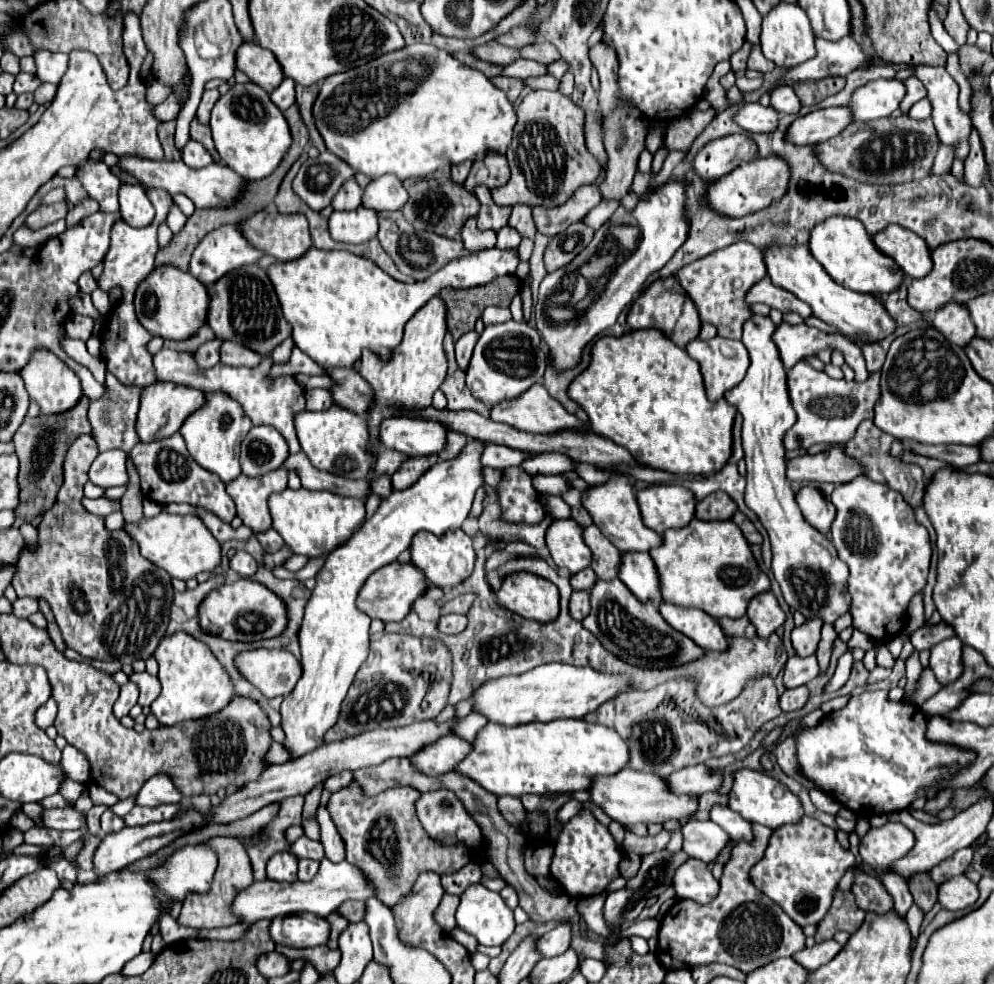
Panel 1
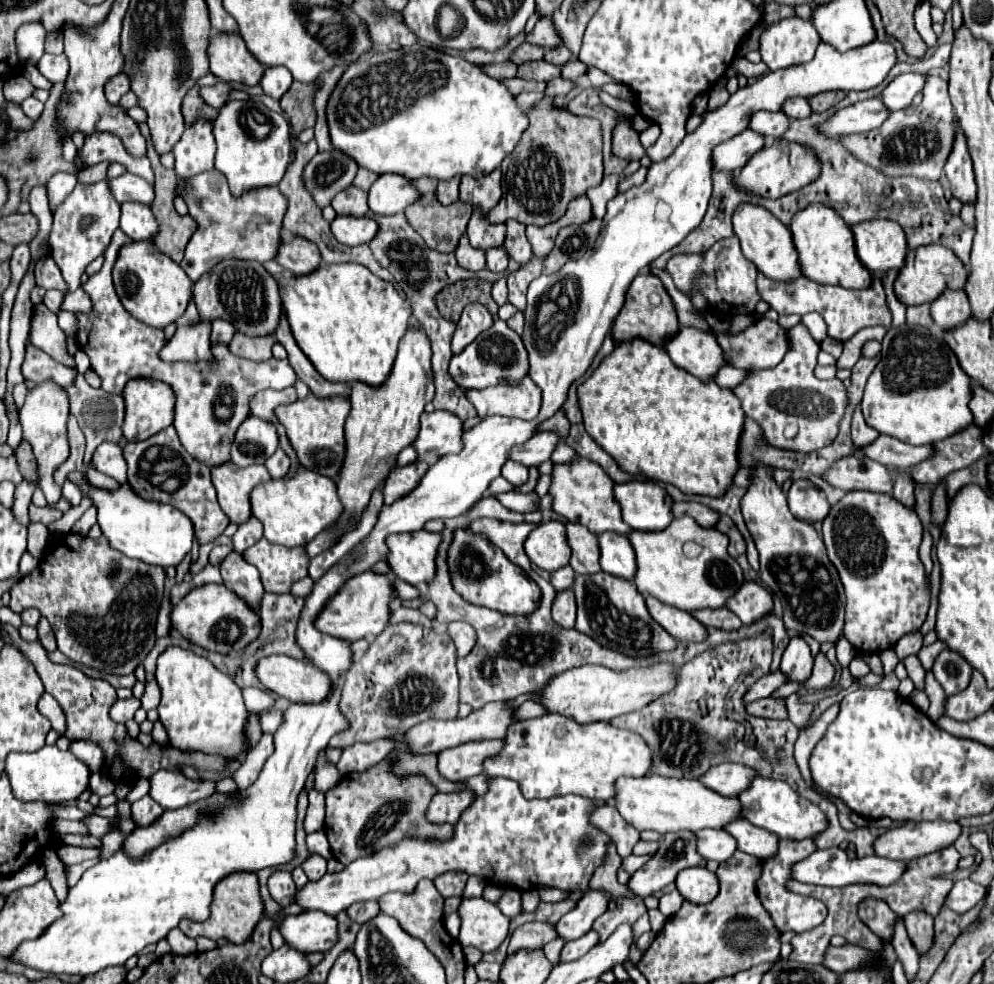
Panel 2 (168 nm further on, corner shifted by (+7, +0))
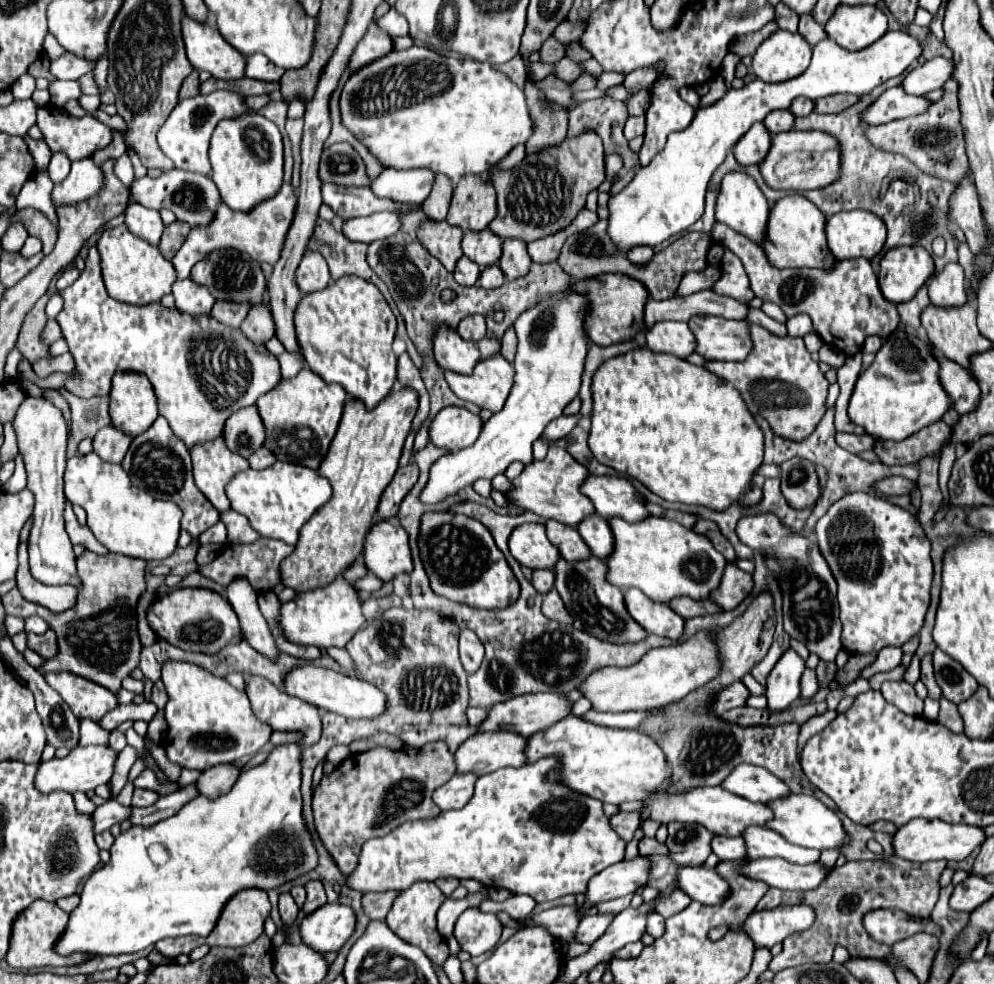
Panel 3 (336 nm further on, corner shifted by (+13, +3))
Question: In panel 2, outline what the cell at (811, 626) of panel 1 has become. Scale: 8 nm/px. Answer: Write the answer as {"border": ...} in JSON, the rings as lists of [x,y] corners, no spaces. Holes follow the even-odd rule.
{"border":[[[793,637],[783,653],[779,671],[787,677],[789,683],[805,683],[811,677],[811,669],[813,669],[813,657],[809,645],[803,639]]]}

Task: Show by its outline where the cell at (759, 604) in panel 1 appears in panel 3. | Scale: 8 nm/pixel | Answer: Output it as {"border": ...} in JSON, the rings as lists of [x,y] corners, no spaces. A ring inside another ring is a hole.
{"border":[[[727,566],[717,590],[713,590],[711,600],[723,610],[735,610],[753,590],[751,574],[739,570],[737,566]]]}

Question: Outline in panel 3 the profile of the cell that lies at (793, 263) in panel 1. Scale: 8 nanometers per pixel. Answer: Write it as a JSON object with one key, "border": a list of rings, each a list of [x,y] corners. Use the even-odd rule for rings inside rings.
{"border":[[[731,172],[723,178],[721,194],[719,194],[717,206],[715,206],[715,218],[717,218],[717,222],[727,224],[735,232],[743,234],[745,238],[749,238],[751,242],[761,246],[767,238],[765,232],[767,232],[767,222],[769,222],[769,204],[765,200],[765,196],[761,194],[759,186],[753,182],[753,178],[749,178],[747,174],[741,174],[741,172]]]}

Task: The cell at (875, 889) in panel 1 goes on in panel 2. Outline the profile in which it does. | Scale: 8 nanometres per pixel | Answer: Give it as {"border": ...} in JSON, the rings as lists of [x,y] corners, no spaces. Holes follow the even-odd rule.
{"border":[[[865,899],[863,905],[859,905],[859,919],[883,941],[891,941],[891,933],[897,923],[897,913],[889,909],[887,903],[877,901],[877,899]]]}

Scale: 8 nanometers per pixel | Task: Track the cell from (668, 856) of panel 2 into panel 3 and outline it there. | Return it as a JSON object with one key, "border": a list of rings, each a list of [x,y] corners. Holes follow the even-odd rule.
{"border":[[[671,822],[667,836],[667,858],[675,866],[699,866],[711,854],[709,838],[713,838],[713,834],[709,834],[703,826]]]}

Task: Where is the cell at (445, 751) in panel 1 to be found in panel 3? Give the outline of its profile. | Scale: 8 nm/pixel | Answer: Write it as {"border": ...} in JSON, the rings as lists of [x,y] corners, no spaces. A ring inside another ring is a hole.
{"border":[[[483,732],[467,738],[455,752],[457,774],[489,774],[499,768],[525,764],[525,738],[513,732]]]}

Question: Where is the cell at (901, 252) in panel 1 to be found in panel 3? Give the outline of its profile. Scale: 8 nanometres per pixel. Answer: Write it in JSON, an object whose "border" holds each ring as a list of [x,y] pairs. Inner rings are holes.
{"border":[[[851,210],[827,216],[827,242],[837,260],[875,258],[887,240],[887,228],[881,218],[867,210]]]}

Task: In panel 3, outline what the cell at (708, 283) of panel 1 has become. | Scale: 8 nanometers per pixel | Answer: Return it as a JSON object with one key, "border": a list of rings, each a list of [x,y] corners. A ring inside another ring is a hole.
{"border":[[[725,248],[723,252],[723,272],[721,278],[713,284],[713,292],[731,296],[745,304],[755,296],[749,286],[749,278],[741,266],[741,260],[729,248]]]}

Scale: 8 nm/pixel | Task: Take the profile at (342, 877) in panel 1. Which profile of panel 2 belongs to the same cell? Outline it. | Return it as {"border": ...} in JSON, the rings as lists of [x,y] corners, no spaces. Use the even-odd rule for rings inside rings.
{"border":[[[495,777],[487,779],[489,789],[485,795],[477,797],[477,801],[459,817],[455,831],[449,839],[421,839],[421,837],[405,837],[399,843],[381,849],[379,853],[371,853],[361,857],[345,867],[341,873],[325,875],[323,881],[311,881],[301,891],[297,891],[297,903],[305,909],[321,909],[323,913],[337,915],[339,911],[347,909],[351,903],[357,901],[371,901],[379,899],[385,893],[401,891],[411,893],[421,879],[435,879],[447,871],[463,871],[469,875],[477,875],[487,883],[499,887],[513,887],[513,889],[529,889],[529,887],[553,887],[565,893],[573,891],[587,891],[589,879],[597,867],[605,863],[607,847],[611,837],[607,837],[599,827],[595,827],[589,817],[597,809],[593,801],[583,797],[551,797],[541,801],[527,801],[521,795],[519,783]]]}

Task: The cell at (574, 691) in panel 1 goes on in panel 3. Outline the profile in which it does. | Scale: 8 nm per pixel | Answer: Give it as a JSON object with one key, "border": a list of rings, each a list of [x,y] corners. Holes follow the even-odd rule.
{"border":[[[695,634],[687,642],[653,648],[649,650],[637,664],[625,668],[599,668],[591,672],[579,692],[591,702],[597,712],[631,712],[631,710],[653,710],[667,706],[667,702],[675,702],[677,698],[685,698],[697,686],[703,686],[709,678],[717,676],[717,646],[711,634]]]}

